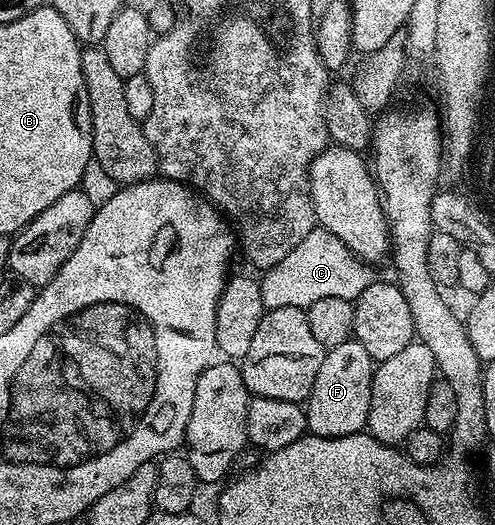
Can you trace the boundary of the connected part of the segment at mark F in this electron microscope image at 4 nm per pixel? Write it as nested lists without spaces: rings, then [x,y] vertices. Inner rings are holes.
[[[355,340],[338,344],[338,348],[327,351],[322,360],[322,368],[318,368],[318,376],[314,376],[314,388],[306,403],[308,430],[323,438],[341,438],[361,433],[368,425],[373,369],[374,363],[370,352],[366,352],[366,348],[362,348],[362,344]]]

